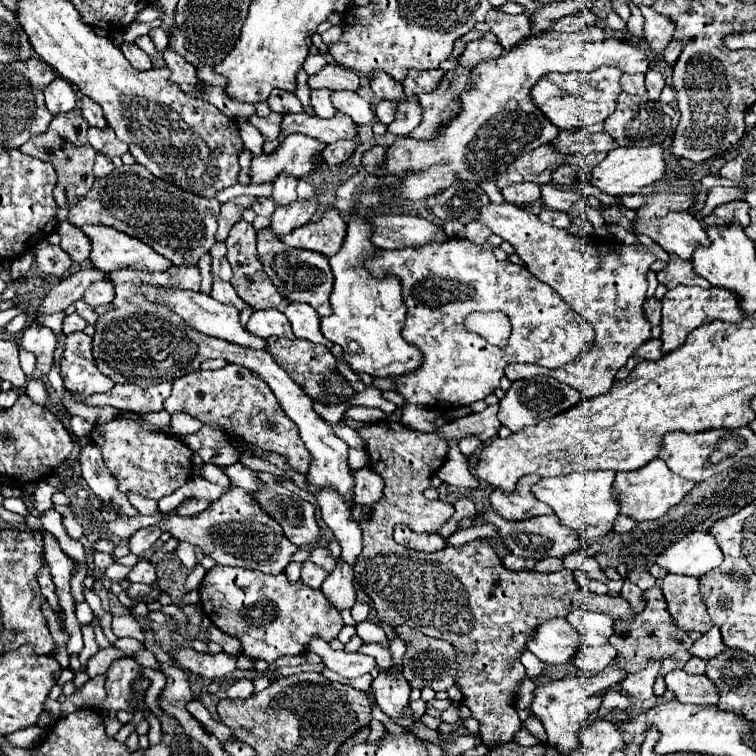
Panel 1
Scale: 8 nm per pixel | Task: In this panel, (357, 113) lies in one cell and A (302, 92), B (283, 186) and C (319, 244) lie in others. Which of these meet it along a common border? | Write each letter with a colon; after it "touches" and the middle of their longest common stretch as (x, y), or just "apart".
A: apart
B: apart
C: apart

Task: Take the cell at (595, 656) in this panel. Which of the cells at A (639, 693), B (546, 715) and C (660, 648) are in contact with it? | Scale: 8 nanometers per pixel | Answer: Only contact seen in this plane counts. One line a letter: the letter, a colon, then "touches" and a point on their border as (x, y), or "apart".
A: apart
B: touches (602, 669)
C: touches (615, 650)

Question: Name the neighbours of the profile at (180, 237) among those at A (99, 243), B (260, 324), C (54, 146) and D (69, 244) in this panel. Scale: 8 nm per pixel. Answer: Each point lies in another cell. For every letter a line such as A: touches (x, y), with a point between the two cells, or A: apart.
A: touches (131, 236)
B: apart
C: touches (82, 196)
D: touches (73, 224)

